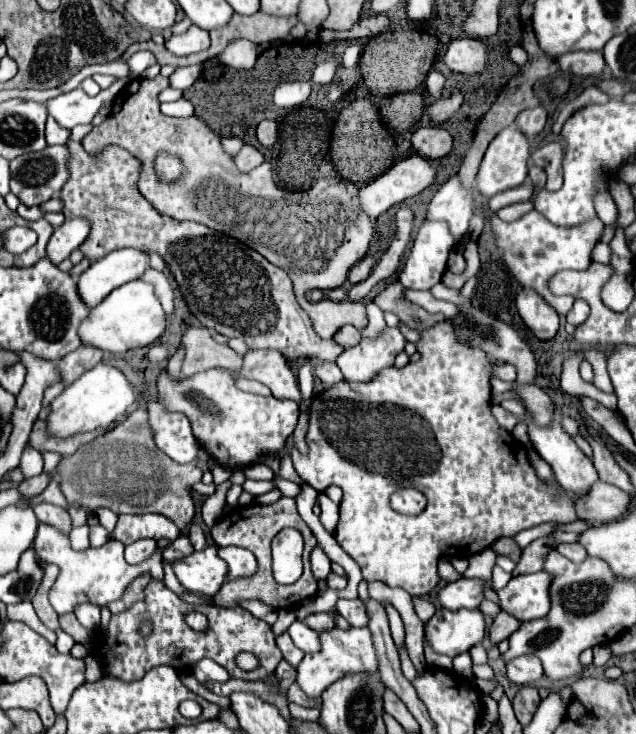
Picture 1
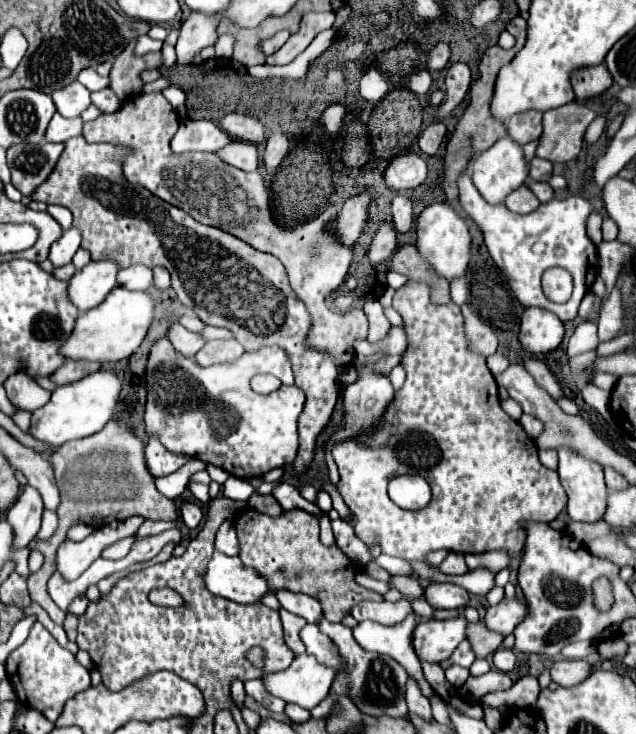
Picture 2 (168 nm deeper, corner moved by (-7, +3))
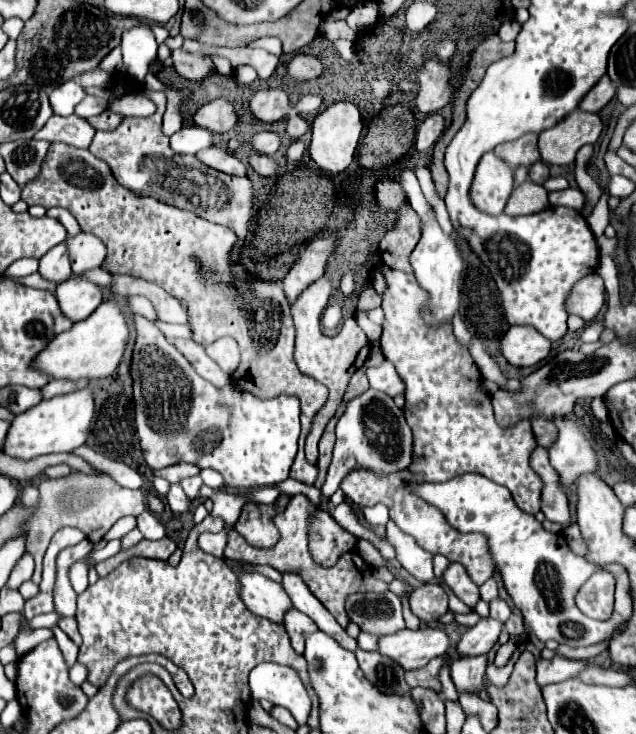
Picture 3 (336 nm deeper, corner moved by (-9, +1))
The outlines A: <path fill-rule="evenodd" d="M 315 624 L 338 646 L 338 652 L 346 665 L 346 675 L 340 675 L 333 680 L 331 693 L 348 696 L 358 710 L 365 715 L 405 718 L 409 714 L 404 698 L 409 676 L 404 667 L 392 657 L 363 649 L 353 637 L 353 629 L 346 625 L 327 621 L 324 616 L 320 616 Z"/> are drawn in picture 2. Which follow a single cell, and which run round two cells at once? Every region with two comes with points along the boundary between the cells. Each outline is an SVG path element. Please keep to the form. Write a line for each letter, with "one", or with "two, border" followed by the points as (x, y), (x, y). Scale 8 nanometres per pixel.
A: one

